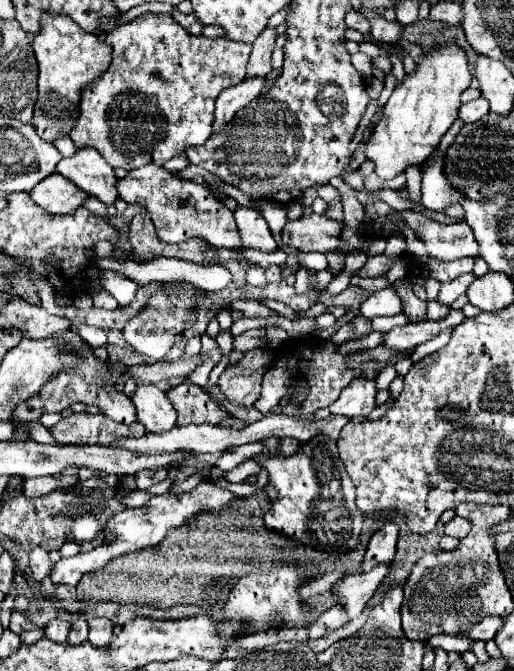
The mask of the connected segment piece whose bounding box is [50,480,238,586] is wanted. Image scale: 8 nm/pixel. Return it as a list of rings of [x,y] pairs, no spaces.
[[[202,480],[194,490],[190,492],[180,492],[174,494],[172,490],[164,492],[162,496],[152,496],[144,506],[140,508],[126,508],[122,512],[116,512],[108,522],[106,522],[106,534],[104,534],[104,542],[90,550],[90,552],[82,552],[76,554],[72,558],[60,558],[54,564],[54,570],[50,574],[54,584],[68,584],[68,586],[76,586],[80,582],[80,578],[88,572],[96,572],[102,570],[112,558],[118,558],[122,554],[130,554],[142,548],[150,548],[150,546],[158,546],[166,532],[170,528],[180,528],[182,524],[186,524],[192,516],[200,514],[200,512],[212,512],[212,514],[220,514],[224,508],[232,506],[232,502],[238,500],[238,496],[226,488],[220,488],[216,484],[212,484],[210,480]]]

